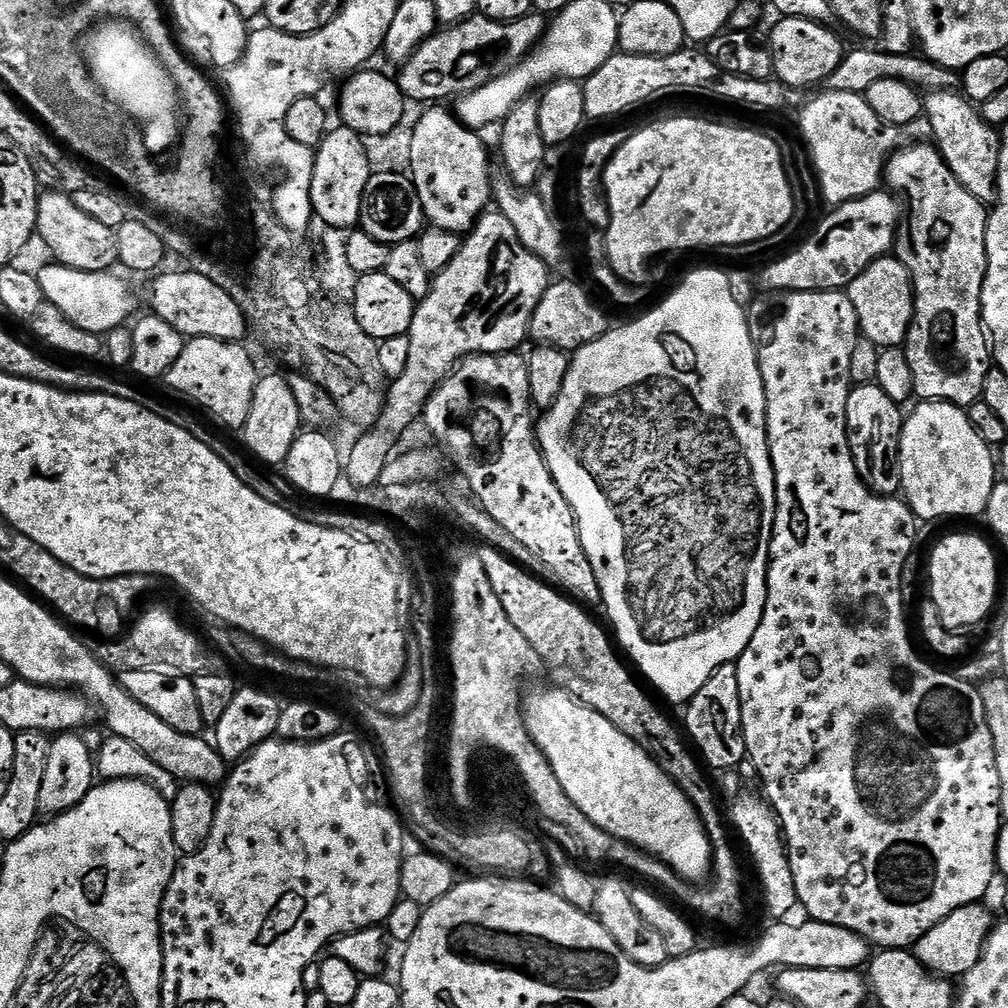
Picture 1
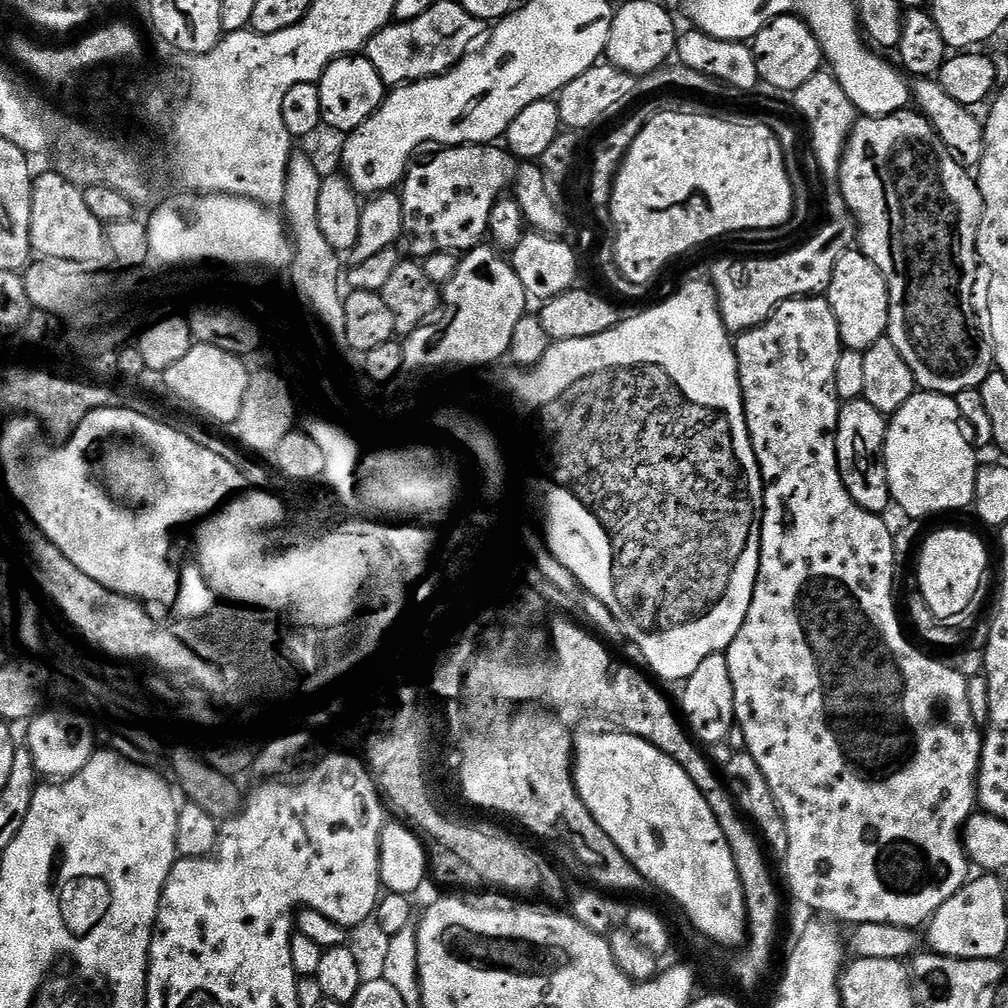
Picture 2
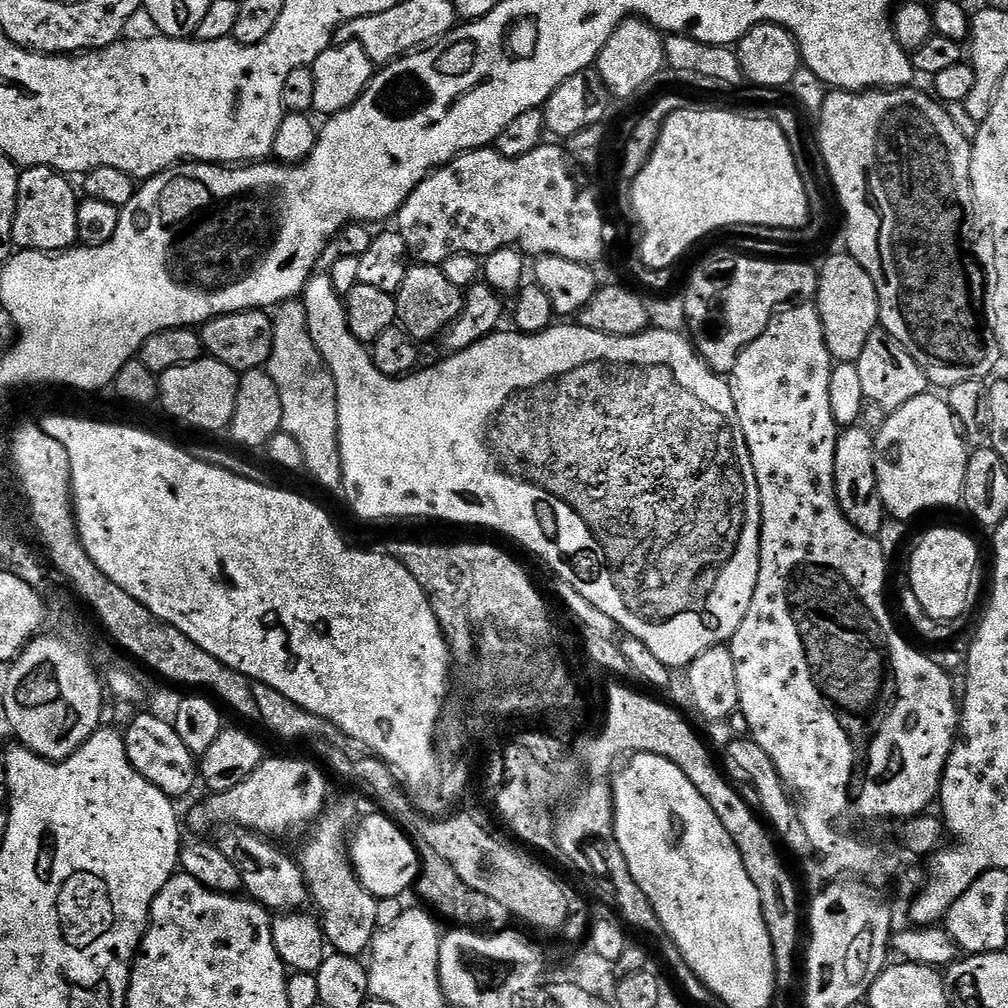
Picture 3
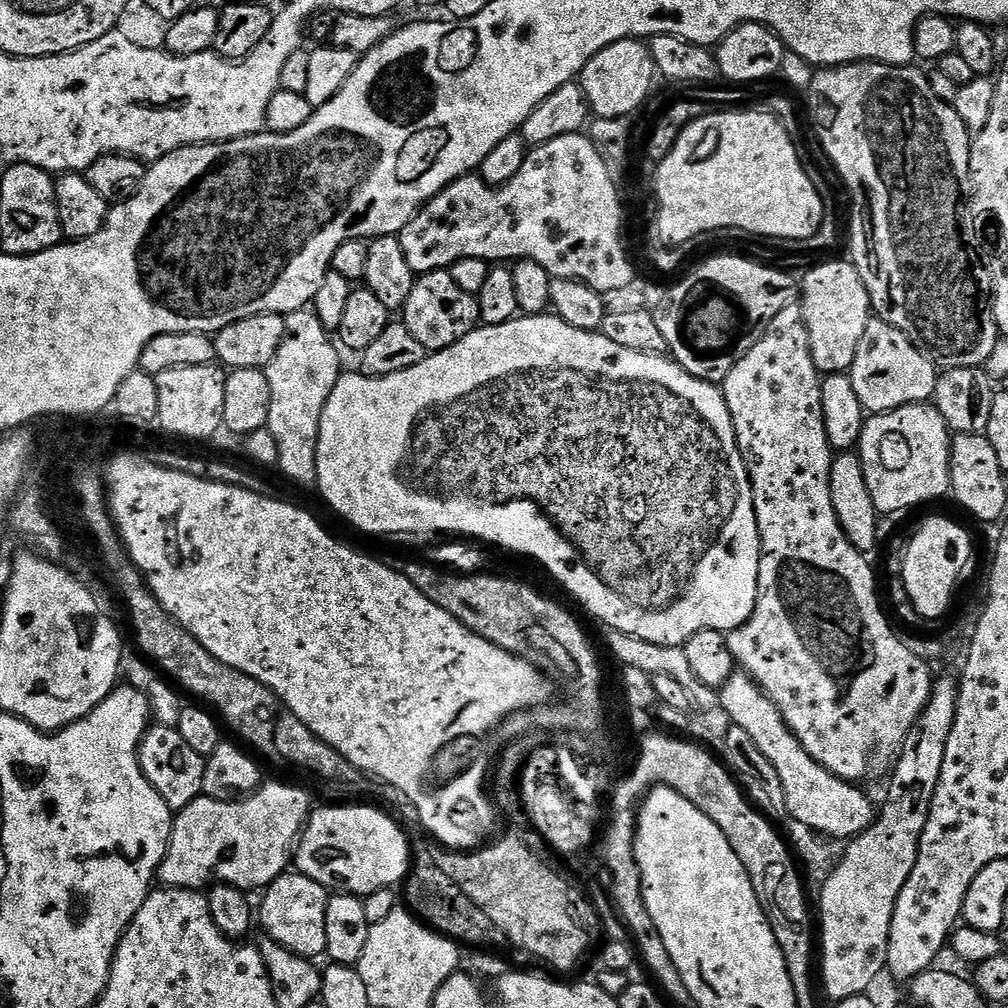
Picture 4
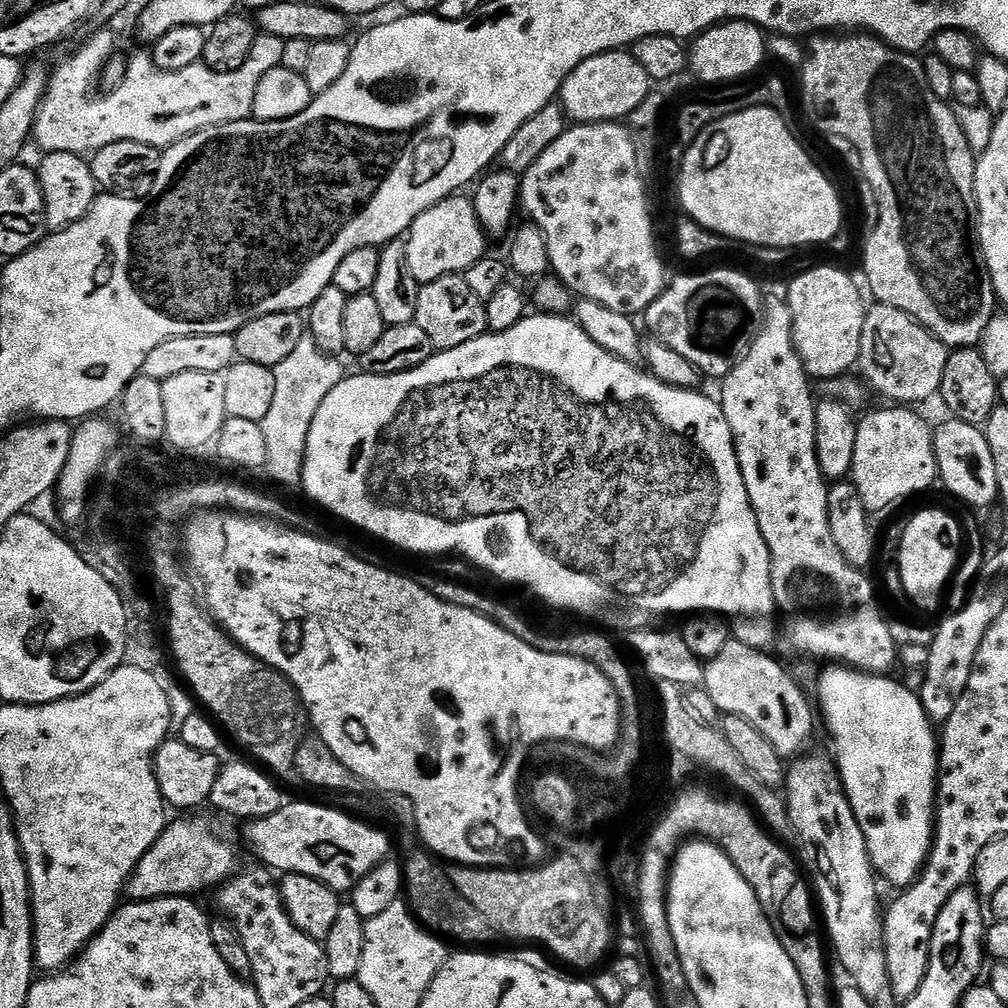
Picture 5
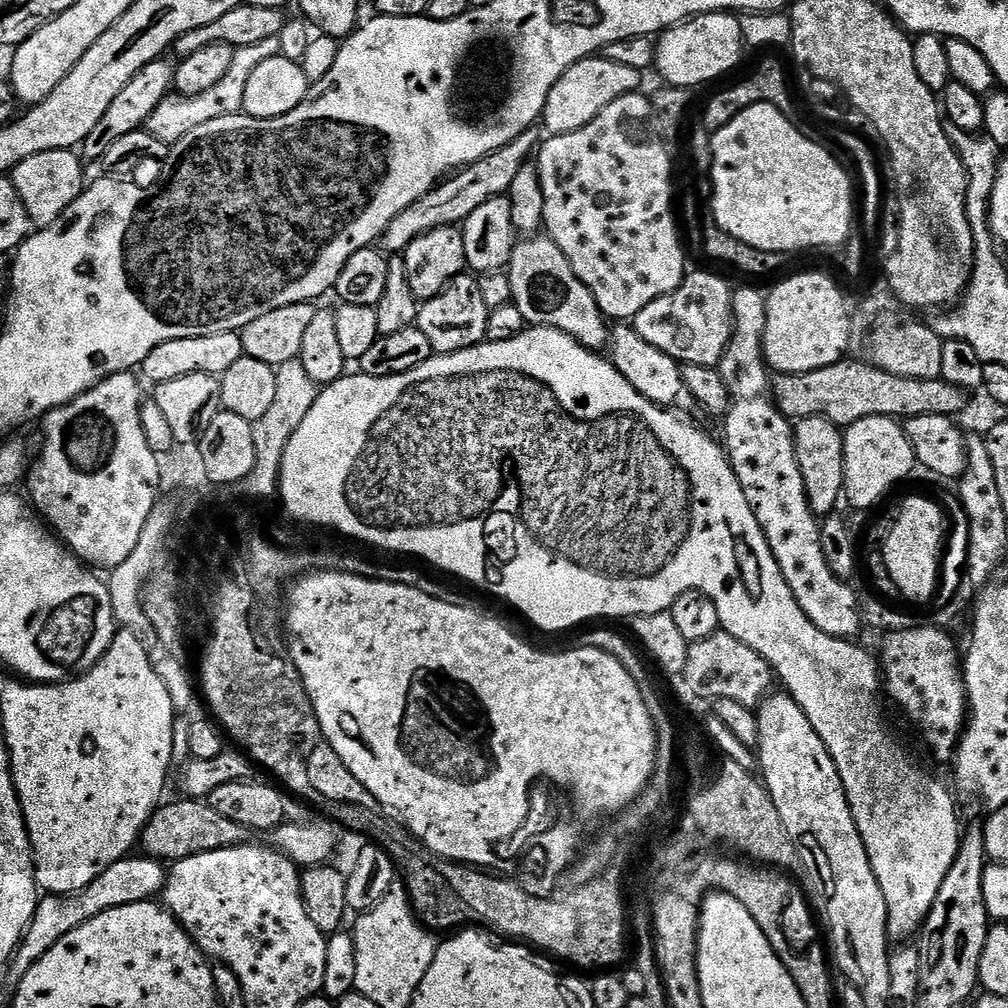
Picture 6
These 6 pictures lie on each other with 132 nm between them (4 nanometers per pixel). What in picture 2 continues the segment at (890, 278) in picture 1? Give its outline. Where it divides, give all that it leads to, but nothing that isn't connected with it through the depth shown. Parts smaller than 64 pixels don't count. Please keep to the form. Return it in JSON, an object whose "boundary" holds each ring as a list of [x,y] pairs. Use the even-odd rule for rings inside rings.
{"boundary":[[[850,250],[842,254],[838,266],[834,268],[832,281],[826,289],[826,298],[834,318],[838,318],[840,343],[845,349],[854,352],[865,352],[874,342],[885,339],[890,318],[890,294],[886,278],[859,250]]]}

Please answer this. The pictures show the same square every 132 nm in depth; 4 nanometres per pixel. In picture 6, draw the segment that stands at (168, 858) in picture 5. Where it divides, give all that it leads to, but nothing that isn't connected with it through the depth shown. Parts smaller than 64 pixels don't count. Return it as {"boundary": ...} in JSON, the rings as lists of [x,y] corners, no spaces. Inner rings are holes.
{"boundary":[[[127,856],[112,863],[82,892],[67,897],[48,894],[40,900],[38,910],[35,911],[34,922],[30,924],[30,930],[24,935],[20,949],[12,957],[10,973],[12,972],[13,981],[19,982],[28,973],[30,966],[38,962],[38,958],[42,958],[42,954],[46,954],[46,950],[50,950],[54,942],[70,934],[70,930],[82,926],[90,918],[108,909],[155,899],[164,890],[168,881],[165,865],[149,856],[134,857]]]}

